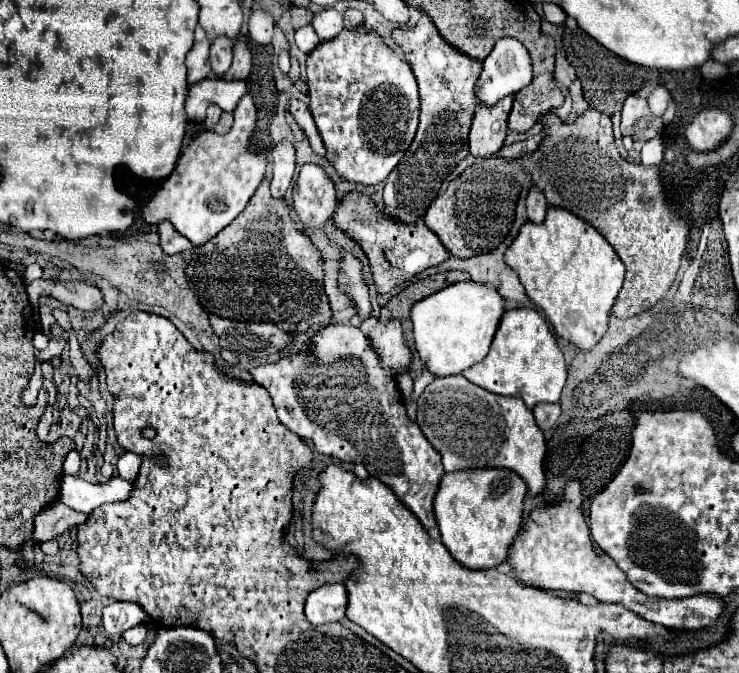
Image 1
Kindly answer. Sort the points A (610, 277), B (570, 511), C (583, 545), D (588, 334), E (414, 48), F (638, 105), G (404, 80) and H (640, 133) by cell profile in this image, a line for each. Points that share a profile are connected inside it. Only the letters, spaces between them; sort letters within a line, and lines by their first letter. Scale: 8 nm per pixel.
A D
B C
E
F H
G

